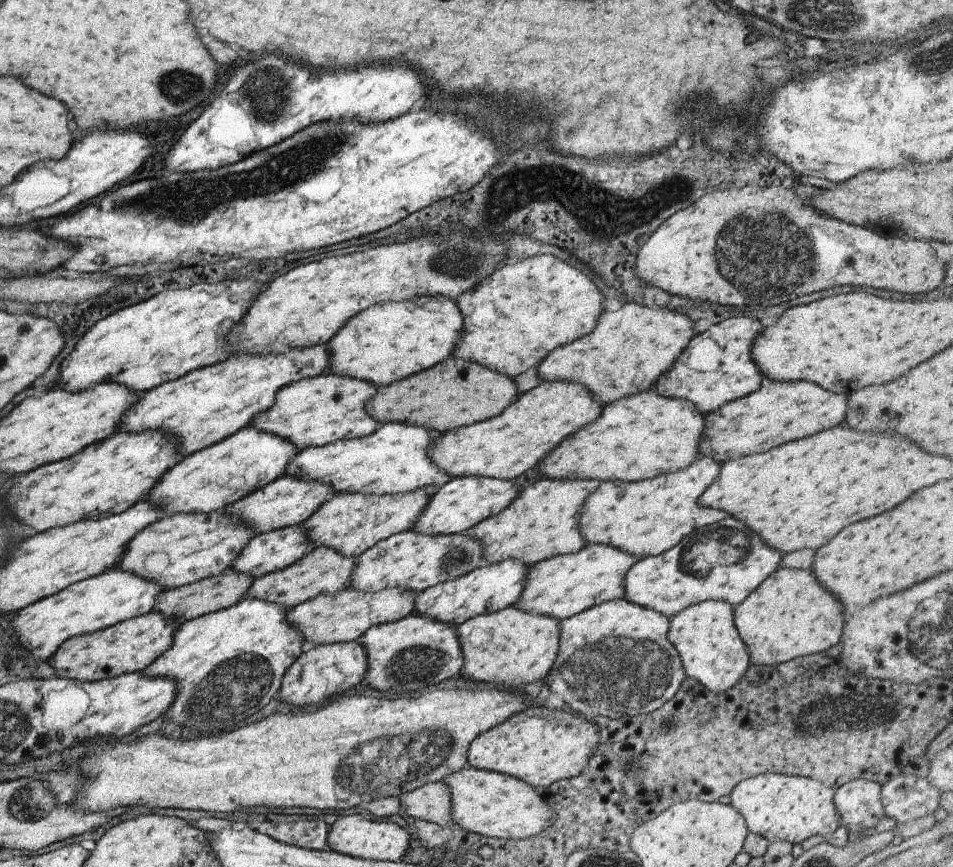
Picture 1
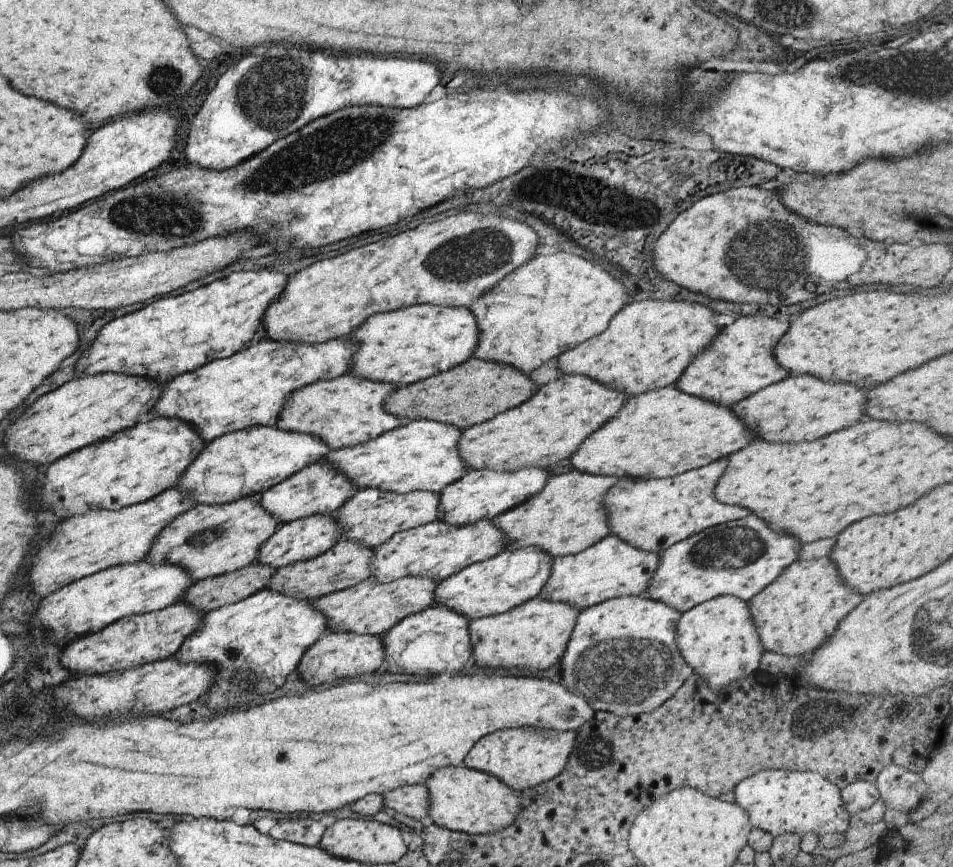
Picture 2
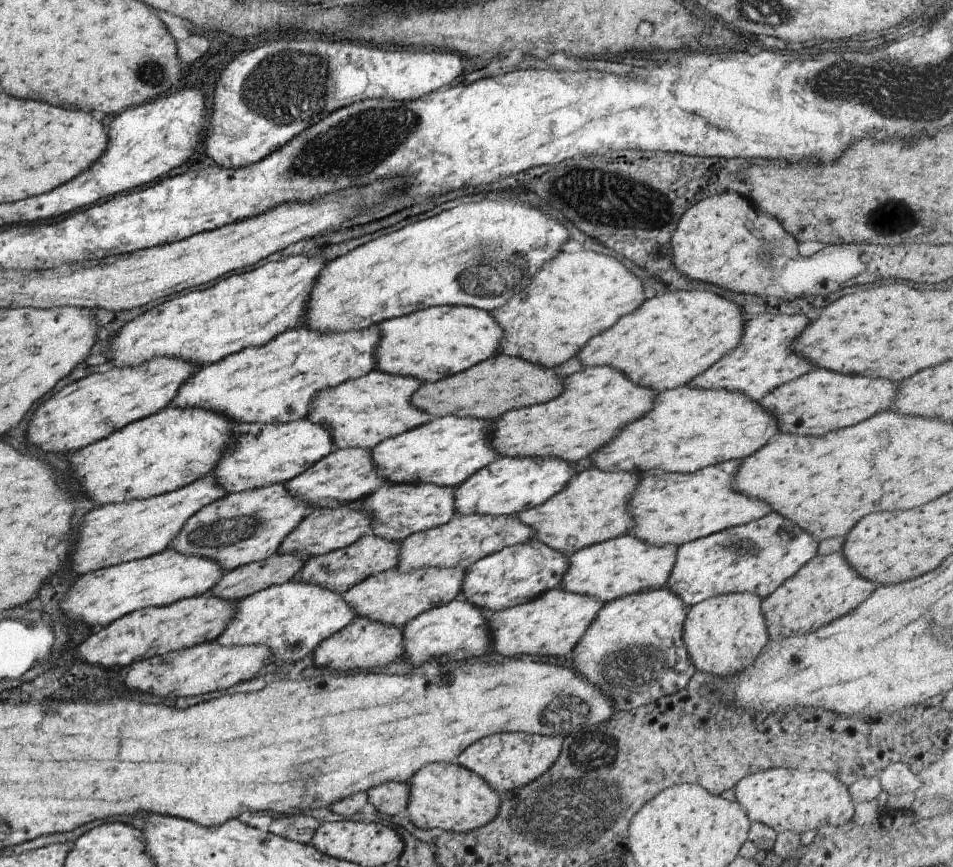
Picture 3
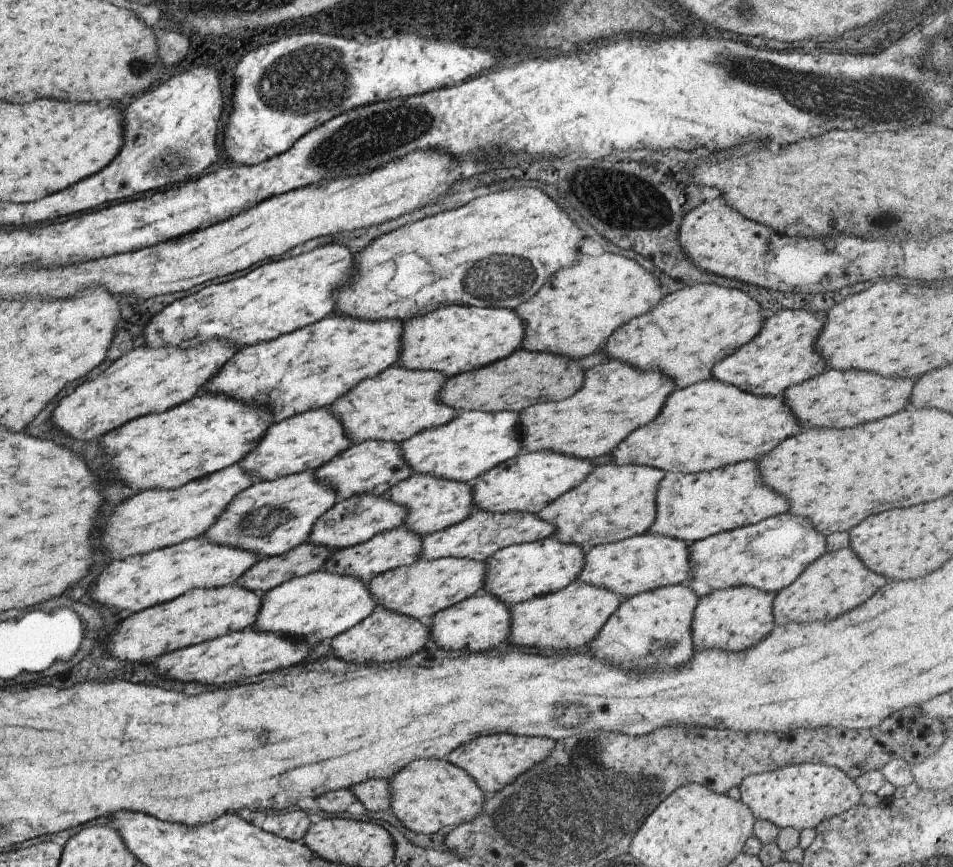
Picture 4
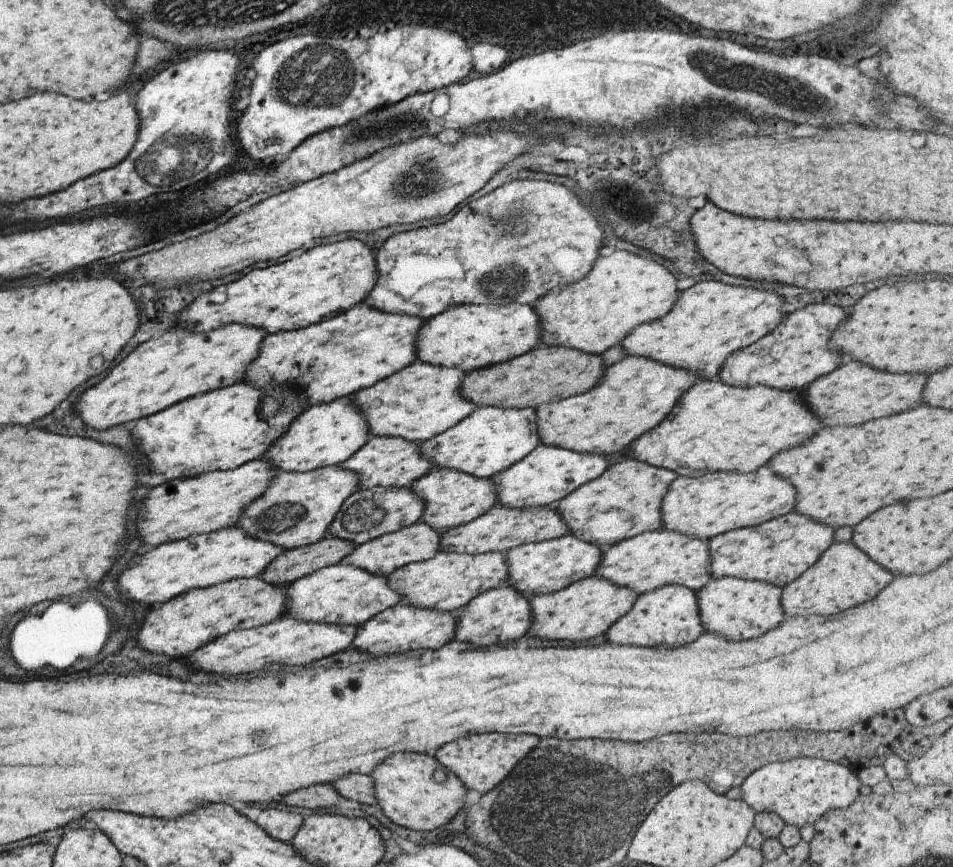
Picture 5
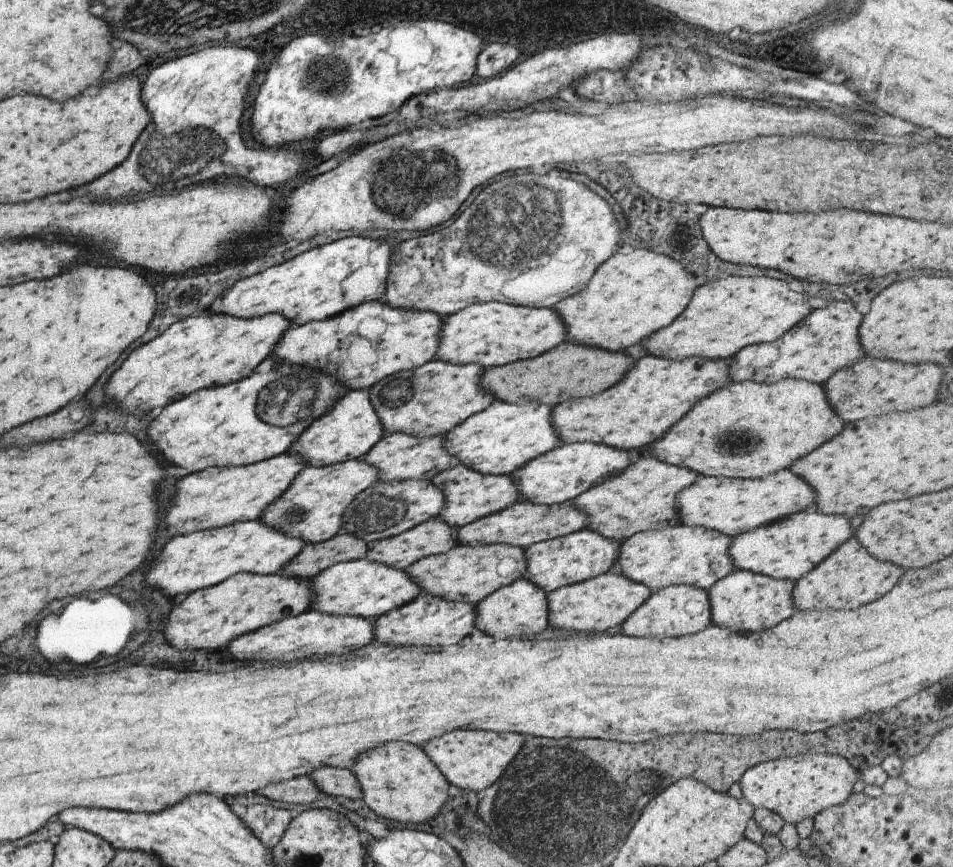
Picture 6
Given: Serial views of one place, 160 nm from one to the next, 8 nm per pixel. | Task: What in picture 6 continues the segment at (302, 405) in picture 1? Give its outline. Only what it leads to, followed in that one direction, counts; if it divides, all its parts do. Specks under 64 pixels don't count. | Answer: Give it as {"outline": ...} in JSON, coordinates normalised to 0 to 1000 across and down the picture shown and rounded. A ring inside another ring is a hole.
{"outline":[[[454,414],[438,424],[422,427],[408,433],[401,442],[393,442],[386,448],[389,468],[397,476],[403,501],[423,499],[442,505],[461,501],[465,503],[476,491],[484,489],[495,478],[505,475],[513,468],[519,459],[511,454],[502,444],[507,426],[499,420],[490,419],[487,421],[476,421]]]}

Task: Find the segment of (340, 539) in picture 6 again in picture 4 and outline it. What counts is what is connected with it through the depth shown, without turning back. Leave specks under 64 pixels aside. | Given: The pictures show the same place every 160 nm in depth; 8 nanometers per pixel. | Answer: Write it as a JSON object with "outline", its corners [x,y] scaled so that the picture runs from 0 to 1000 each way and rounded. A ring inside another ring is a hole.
{"outline":[[[316,626],[297,639],[278,642],[265,649],[248,667],[250,677],[275,685],[310,666],[333,659],[349,633]]]}

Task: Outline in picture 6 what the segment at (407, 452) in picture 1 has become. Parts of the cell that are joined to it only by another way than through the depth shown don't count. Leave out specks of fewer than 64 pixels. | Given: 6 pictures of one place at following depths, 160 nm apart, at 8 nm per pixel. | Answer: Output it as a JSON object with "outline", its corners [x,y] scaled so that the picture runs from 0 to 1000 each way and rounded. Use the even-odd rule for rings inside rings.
{"outline":[[[519,461],[505,475],[495,478],[486,488],[476,491],[470,499],[467,499],[465,502],[466,518],[469,524],[476,526],[482,535],[501,543],[503,547],[534,548],[550,533],[589,513],[587,505],[579,496],[578,476],[579,471],[577,468],[561,463],[545,466]]]}

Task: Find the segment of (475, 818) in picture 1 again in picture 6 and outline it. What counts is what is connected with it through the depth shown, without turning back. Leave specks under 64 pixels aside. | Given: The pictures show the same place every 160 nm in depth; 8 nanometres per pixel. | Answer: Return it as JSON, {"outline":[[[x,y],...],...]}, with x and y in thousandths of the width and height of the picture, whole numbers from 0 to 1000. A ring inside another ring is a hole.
{"outline":[[[406,856],[391,865],[379,867],[368,886],[375,897],[379,922],[396,941],[417,948],[444,949],[458,943],[469,925],[470,903],[465,893],[454,884],[442,863]]]}

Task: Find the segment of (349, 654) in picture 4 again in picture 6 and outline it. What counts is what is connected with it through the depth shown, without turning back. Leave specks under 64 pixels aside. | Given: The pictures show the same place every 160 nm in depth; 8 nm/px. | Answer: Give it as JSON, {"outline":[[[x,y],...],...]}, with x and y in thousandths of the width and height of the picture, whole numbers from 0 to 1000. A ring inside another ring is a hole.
{"outline":[[[443,682],[432,693],[397,710],[391,719],[391,737],[396,738],[398,743],[465,747],[478,744],[484,736],[496,727],[497,701],[490,696],[471,694]]]}

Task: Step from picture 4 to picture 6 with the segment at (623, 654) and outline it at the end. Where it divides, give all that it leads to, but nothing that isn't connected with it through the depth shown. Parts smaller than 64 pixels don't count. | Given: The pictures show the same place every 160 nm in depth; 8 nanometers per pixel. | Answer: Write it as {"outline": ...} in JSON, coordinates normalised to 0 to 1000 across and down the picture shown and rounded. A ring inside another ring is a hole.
{"outline":[[[700,675],[686,681],[652,719],[656,734],[677,736],[718,735],[737,728],[746,720],[746,707],[741,682],[723,675]]]}

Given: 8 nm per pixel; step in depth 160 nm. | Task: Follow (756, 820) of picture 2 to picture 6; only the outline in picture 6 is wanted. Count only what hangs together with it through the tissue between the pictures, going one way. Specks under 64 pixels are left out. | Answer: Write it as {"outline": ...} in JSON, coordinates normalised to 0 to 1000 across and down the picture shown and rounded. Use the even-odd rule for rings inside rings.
{"outline":[[[823,870],[786,886],[775,900],[780,923],[790,932],[800,931],[813,937],[823,949],[836,949],[854,943],[865,932],[881,928],[894,915],[900,890],[881,872],[864,870]]]}

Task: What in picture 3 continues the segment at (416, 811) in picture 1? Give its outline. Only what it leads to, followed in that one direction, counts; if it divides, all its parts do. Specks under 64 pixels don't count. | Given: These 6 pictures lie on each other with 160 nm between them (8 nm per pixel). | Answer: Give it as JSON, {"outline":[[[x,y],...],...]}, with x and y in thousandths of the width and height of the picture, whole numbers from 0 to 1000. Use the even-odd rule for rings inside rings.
{"outline":[[[408,902],[400,904],[396,909],[389,909],[385,913],[385,925],[395,934],[404,939],[417,939],[426,937],[429,923],[430,902]]]}

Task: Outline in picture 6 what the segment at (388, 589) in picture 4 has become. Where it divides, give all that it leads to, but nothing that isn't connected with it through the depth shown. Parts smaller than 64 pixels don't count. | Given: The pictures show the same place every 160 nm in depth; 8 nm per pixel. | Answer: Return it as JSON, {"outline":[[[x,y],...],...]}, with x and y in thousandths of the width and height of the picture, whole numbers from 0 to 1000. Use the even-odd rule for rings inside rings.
{"outline":[[[528,626],[502,631],[477,627],[466,638],[450,640],[424,655],[428,666],[439,674],[442,683],[476,696],[497,698],[519,679],[547,667],[552,648],[550,633]]]}

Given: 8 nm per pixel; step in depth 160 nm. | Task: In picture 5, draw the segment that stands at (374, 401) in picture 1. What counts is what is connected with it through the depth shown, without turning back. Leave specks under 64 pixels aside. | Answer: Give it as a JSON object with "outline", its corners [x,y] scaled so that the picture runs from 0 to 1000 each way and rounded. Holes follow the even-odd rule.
{"outline":[[[566,397],[547,411],[492,428],[487,433],[481,453],[498,468],[515,467],[529,472],[563,471],[568,465],[586,463],[616,452],[624,445],[626,436],[634,428],[630,409],[619,409],[597,400],[582,400]],[[620,418],[620,424],[618,424]],[[620,427],[620,443],[618,443]]]}

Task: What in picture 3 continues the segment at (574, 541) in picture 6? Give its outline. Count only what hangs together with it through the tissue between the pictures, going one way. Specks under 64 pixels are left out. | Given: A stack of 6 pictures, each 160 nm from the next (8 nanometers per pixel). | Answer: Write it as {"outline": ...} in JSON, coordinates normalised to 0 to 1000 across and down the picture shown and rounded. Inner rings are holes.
{"outline":[[[561,622],[527,632],[499,646],[487,657],[482,689],[509,706],[530,704],[582,679],[596,652],[596,644]]]}

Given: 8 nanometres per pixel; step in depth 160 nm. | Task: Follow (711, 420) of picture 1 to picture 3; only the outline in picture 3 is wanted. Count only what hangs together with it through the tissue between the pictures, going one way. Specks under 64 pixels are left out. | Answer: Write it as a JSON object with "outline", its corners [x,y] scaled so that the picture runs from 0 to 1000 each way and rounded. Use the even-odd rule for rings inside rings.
{"outline":[[[851,424],[849,429],[809,449],[793,465],[803,474],[809,475],[809,479],[814,482],[814,490],[820,499],[842,504],[858,504],[870,497],[895,491],[912,482],[912,480],[920,478],[922,473],[931,473],[937,454],[939,454],[939,445],[933,438],[924,438],[924,436],[916,438],[916,436],[906,436],[906,434],[884,433],[868,426]]]}

